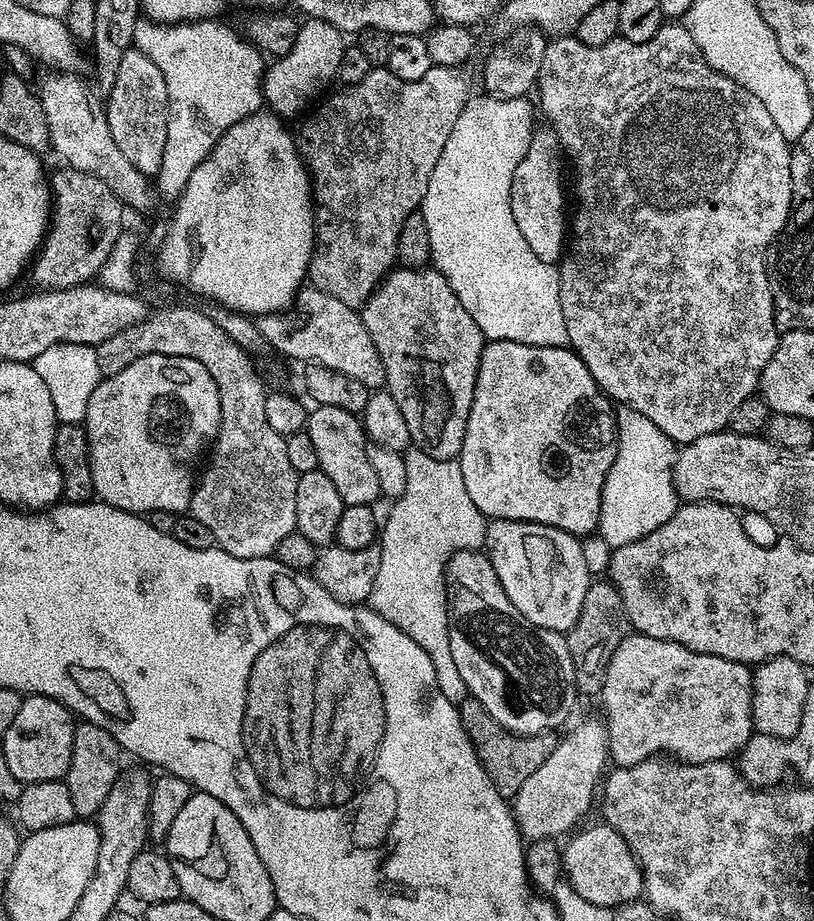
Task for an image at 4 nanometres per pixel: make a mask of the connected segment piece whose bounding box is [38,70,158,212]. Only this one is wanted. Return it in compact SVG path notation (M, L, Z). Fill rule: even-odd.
M63 70L49 71L49 76L41 82L38 87L38 95L42 102L42 107L46 112L46 121L49 127L49 142L51 151L56 151L61 156L63 163L70 168L77 168L86 174L94 174L102 178L108 184L118 189L118 195L129 209L137 208L144 212L147 208L152 208L158 203L157 191L153 181L147 176L143 176L128 159L118 150L118 145L114 142L114 134L110 134L110 122L108 121L108 110L105 101L94 91L91 83L83 84L79 80L79 75Z

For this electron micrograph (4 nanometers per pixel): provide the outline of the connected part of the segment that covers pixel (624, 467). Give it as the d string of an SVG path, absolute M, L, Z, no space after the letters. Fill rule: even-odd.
M623 406L616 413L616 457L602 486L599 535L612 550L646 538L650 530L658 530L662 522L670 522L676 513L678 497L672 467L676 461L677 445L646 414Z

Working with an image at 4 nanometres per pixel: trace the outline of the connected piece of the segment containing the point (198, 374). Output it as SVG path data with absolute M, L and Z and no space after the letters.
M146 354L138 358L138 362L130 362L126 370L101 379L94 394L90 394L90 406L86 408L82 427L88 434L88 449L92 454L95 495L103 503L137 514L184 514L192 506L196 459L205 455L204 447L215 441L220 429L218 386L214 386L210 370L206 370L202 362L194 362L194 358Z

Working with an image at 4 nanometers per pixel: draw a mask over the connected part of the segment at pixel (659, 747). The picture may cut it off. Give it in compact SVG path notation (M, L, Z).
M630 634L614 650L614 658L610 658L610 666L606 670L606 682L602 686L599 699L604 700L603 719L606 721L608 729L608 754L613 765L625 768L634 766L643 760L650 760L659 757L661 754L667 754L677 761L685 764L701 764L711 760L723 760L737 753L747 740L754 735L752 727L752 677L753 669L746 664L739 664L726 658L718 658L714 654L702 654L682 646L678 642L666 642L662 638L650 638L639 634Z

